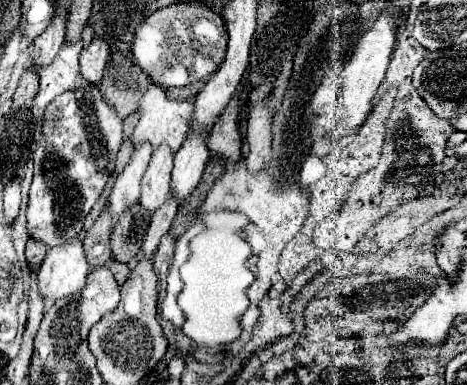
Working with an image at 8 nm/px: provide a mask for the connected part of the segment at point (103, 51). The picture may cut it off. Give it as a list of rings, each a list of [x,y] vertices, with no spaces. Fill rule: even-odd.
[[[94,38],[92,44],[82,50],[80,74],[90,86],[98,86],[100,84],[100,80],[104,76],[106,60],[108,60],[108,44],[102,42],[100,38]]]

